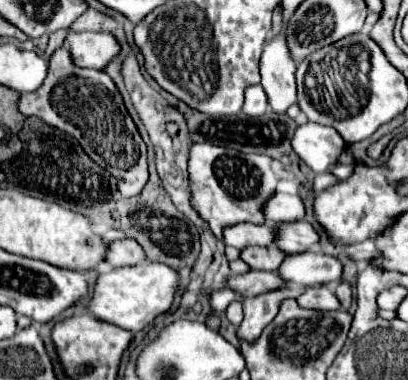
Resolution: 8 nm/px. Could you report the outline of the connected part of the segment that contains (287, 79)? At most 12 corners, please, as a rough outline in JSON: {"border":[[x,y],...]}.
{"border":[[285,35],[265,43],[261,85],[277,115],[297,101]]}

